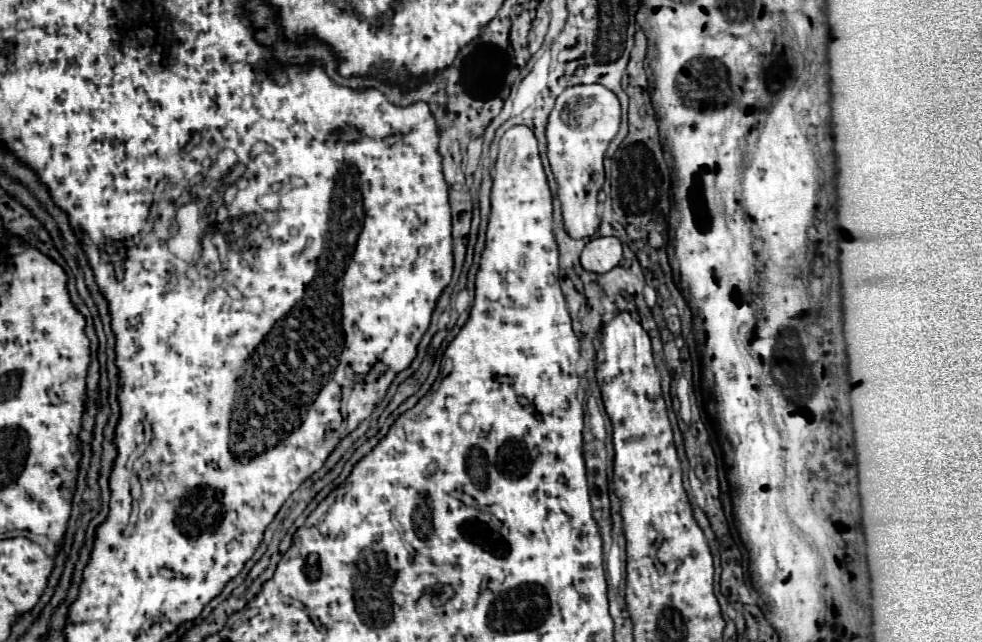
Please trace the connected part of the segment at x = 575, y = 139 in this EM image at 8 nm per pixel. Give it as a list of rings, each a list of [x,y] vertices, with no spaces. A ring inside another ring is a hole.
[[[603,85],[567,87],[549,115],[547,125],[547,157],[559,185],[559,201],[563,207],[565,229],[575,239],[589,239],[599,229],[597,193],[603,187],[603,157],[611,139],[619,131],[619,101],[615,93]]]

